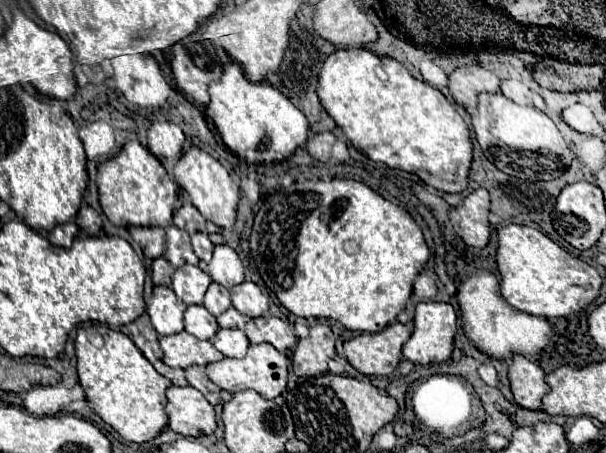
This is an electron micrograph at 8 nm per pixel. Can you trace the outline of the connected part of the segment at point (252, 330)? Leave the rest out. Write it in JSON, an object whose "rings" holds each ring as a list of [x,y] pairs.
{"rings":[[[264,315],[264,317],[250,319],[248,325],[246,325],[246,335],[248,335],[248,339],[250,339],[252,345],[270,343],[280,353],[292,351],[294,345],[298,343],[298,337],[290,329],[290,325],[284,323],[278,317],[272,317],[272,315]]]}

